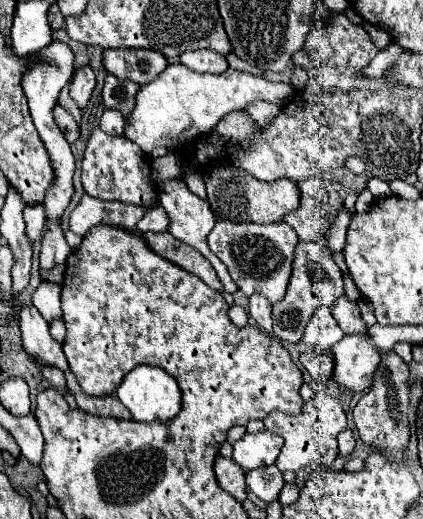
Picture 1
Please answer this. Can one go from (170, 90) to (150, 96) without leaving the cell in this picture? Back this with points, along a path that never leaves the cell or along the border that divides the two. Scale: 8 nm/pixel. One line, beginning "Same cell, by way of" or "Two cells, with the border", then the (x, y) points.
Same cell, by way of (160, 93)

